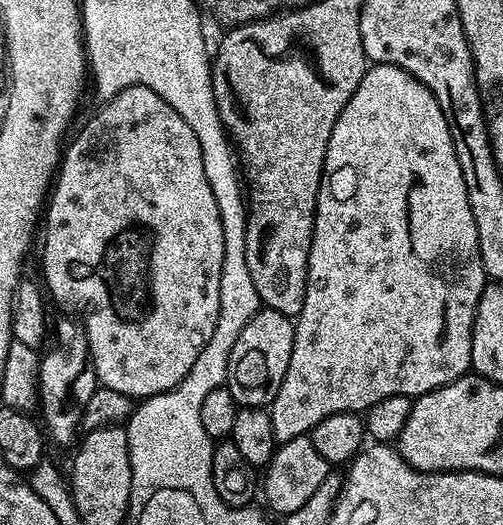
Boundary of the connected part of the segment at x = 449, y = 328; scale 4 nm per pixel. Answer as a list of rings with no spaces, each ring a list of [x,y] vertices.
[[[377,63],[368,66],[361,77],[361,83],[333,125],[325,153],[323,176],[319,182],[315,206],[315,228],[309,249],[305,305],[301,305],[301,313],[294,320],[295,340],[285,381],[281,381],[281,389],[269,408],[276,444],[293,441],[293,437],[310,433],[321,420],[330,415],[342,411],[363,413],[390,395],[418,397],[468,374],[471,371],[471,334],[475,310],[487,282],[477,241],[477,221],[473,221],[473,209],[469,209],[465,177],[453,149],[453,137],[449,137],[445,113],[441,113],[441,105],[437,105],[437,97],[433,97],[424,83],[397,65]]]

